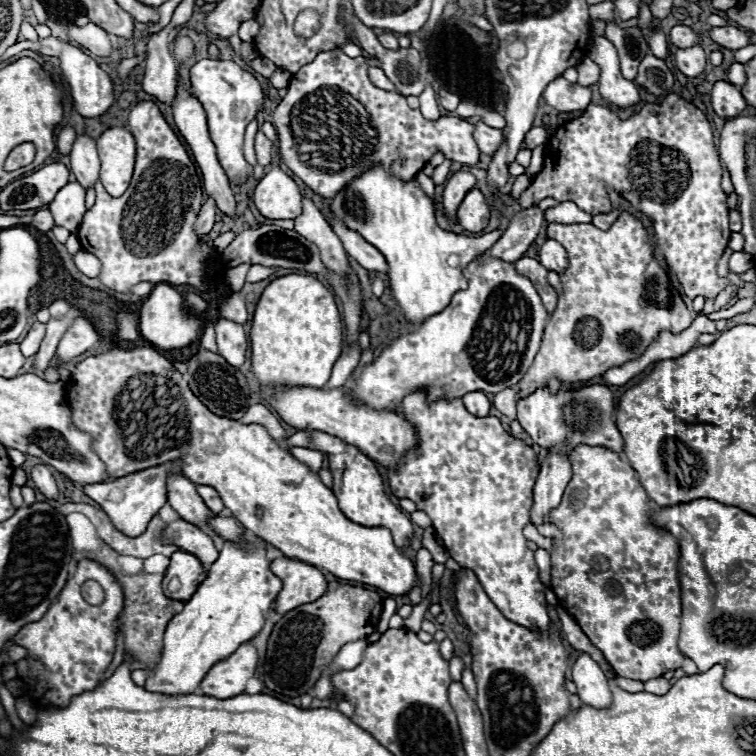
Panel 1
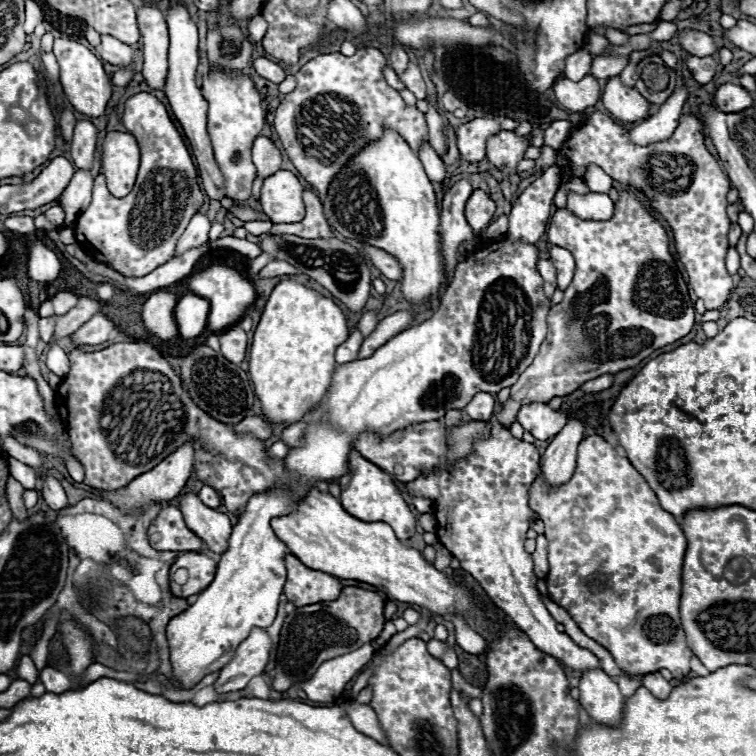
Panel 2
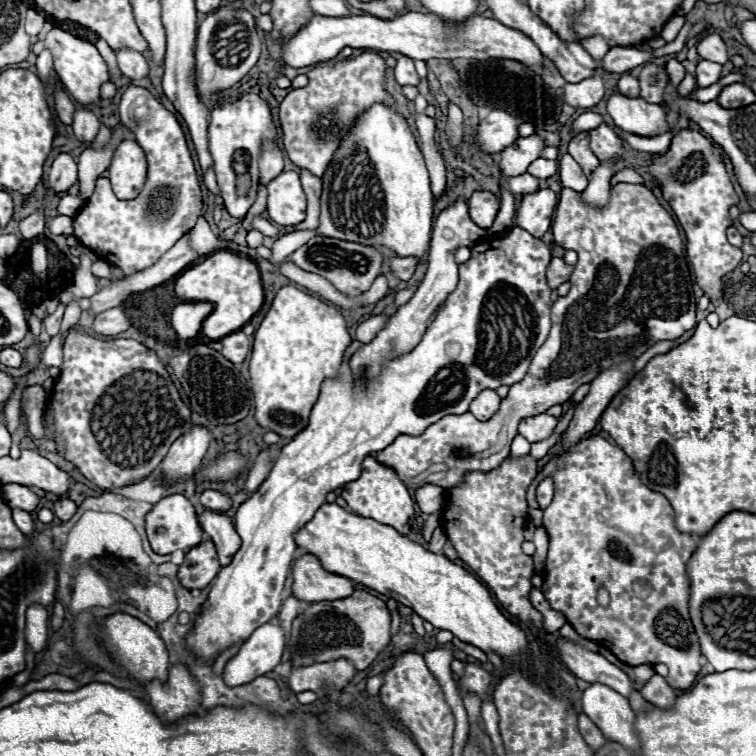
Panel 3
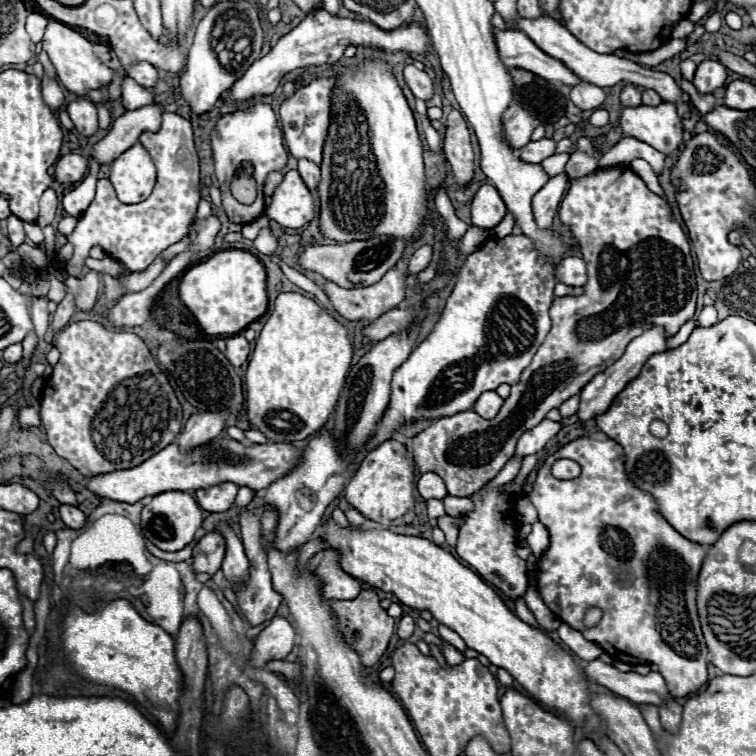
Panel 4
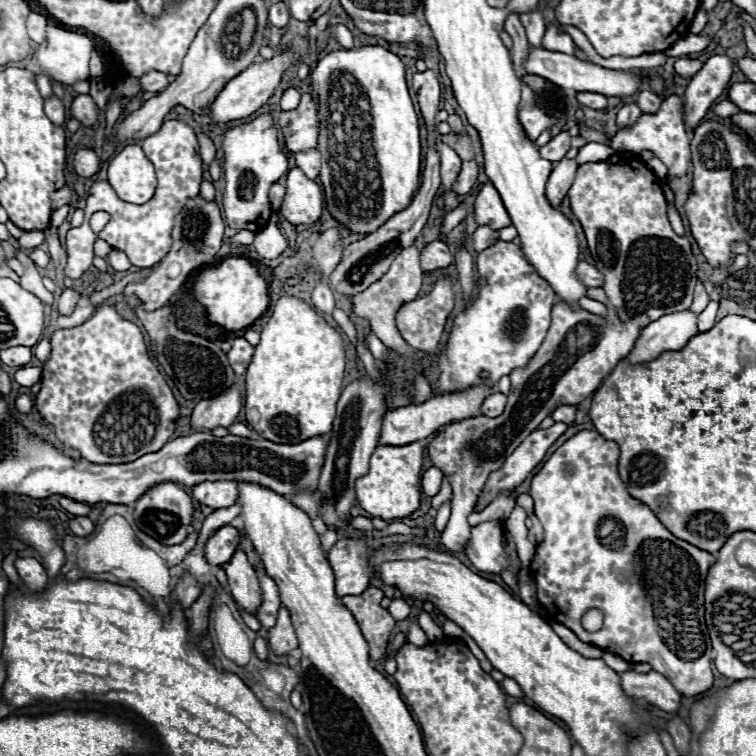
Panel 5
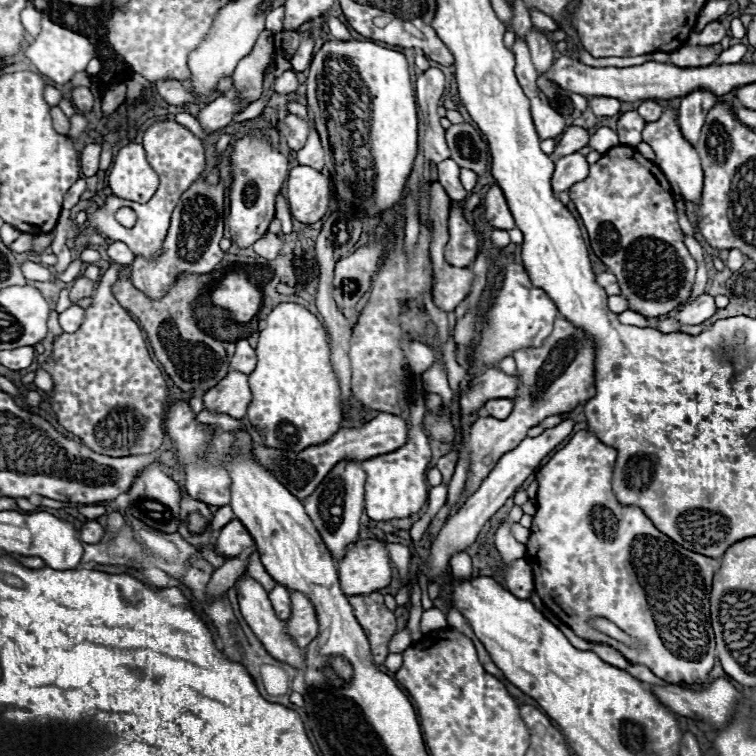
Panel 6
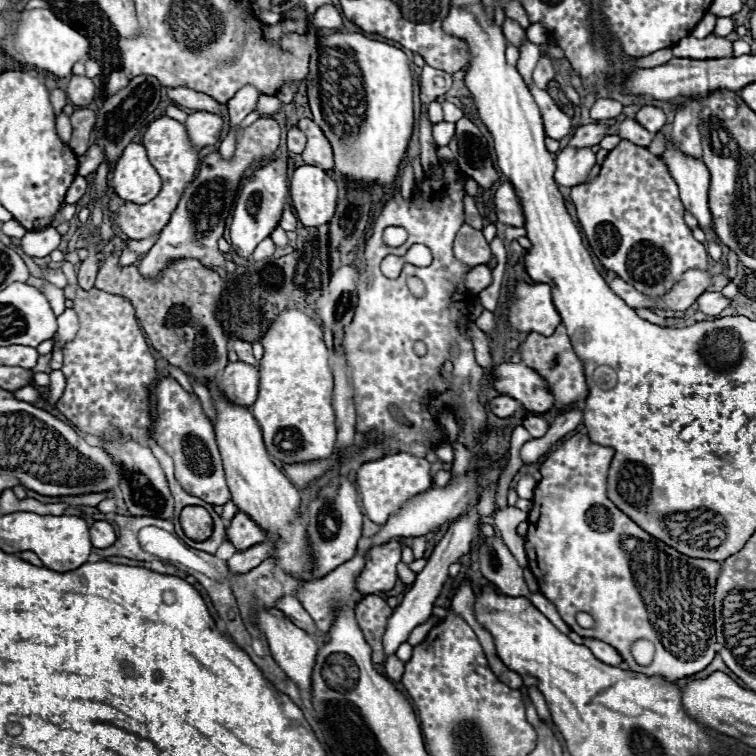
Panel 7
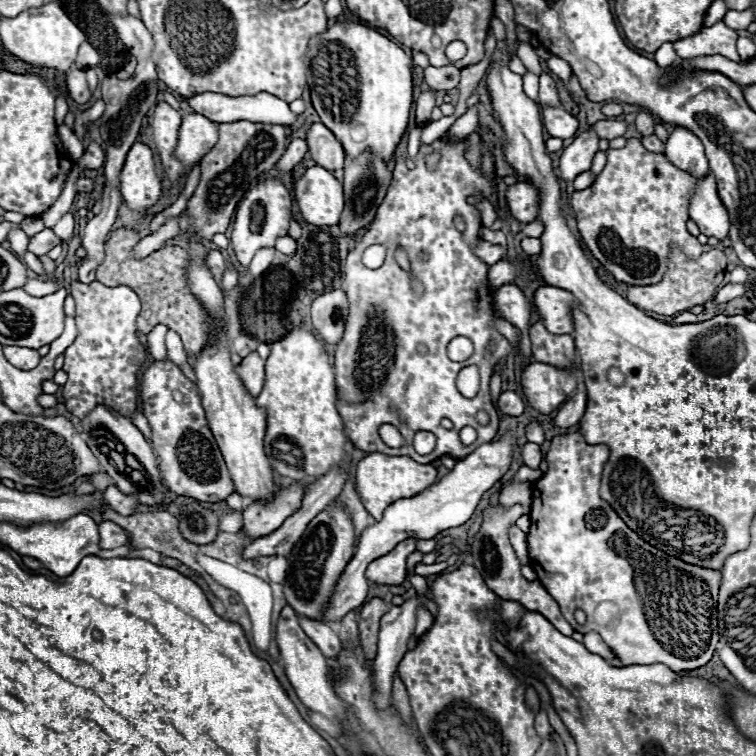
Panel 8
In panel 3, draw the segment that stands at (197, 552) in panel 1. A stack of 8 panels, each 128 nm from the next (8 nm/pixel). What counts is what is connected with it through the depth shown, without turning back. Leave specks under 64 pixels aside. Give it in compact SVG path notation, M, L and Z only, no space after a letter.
M182 494L162 498L146 516L146 532L156 554L194 548L202 542L196 510Z

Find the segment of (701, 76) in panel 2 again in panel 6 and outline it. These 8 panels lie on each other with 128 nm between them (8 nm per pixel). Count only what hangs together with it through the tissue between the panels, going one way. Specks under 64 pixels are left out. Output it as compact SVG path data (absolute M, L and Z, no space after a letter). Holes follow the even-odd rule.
M736 44L736 46L730 46L728 50L724 50L724 52L714 60L714 64L736 64L738 60L742 60L744 54L746 54L746 46L744 46L744 44ZM694 90L682 98L682 104L678 108L678 120L682 134L690 144L698 142L698 134L700 128L704 126L704 118L716 102L718 98L708 90Z

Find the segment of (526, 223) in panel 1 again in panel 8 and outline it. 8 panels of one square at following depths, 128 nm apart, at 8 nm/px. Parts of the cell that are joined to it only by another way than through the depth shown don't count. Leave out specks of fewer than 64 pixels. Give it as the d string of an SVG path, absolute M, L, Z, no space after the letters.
M582 132L570 146L562 150L558 178L572 182L578 174L586 172L592 166L592 158L598 152L598 136L594 132Z

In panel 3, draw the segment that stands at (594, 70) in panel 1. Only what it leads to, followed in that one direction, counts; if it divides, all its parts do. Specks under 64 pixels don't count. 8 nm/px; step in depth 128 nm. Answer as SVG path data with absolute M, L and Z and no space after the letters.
M614 46L604 56L602 64L604 64L604 70L610 72L610 74L624 74L624 72L636 68L636 66L646 64L652 58L654 58L652 54L640 52L640 50L632 48L632 46Z

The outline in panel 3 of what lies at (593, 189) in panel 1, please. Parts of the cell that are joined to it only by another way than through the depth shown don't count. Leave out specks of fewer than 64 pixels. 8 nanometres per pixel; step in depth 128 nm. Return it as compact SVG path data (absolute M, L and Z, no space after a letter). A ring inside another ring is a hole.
M606 122L590 130L588 134L590 134L590 150L598 156L600 162L610 162L612 158L622 160L622 154L626 154L622 140L618 138L618 134L614 134L614 130ZM684 128L672 138L664 154L652 156L648 174L660 186L662 196L670 196L668 204L684 230L685 251L698 286L704 292L714 290L722 278L734 270L724 268L724 234L732 226L728 210L732 204L738 204L738 196L718 148L700 132Z

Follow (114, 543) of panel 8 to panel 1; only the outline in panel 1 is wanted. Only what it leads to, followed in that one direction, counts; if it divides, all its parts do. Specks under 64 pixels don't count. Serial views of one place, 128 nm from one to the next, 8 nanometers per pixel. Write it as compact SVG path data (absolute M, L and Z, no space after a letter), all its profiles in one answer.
M36 464L36 466L32 466L30 478L34 480L36 488L38 488L46 498L52 498L52 500L54 500L54 498L58 496L56 480L54 480L54 476L50 474L50 470L48 470L46 464Z

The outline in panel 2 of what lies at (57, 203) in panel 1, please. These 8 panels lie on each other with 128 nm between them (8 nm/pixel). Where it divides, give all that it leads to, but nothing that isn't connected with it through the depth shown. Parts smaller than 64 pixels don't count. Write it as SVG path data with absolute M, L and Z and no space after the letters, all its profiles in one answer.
M76 170L70 184L64 188L64 192L58 198L58 206L64 210L64 224L68 228L74 228L78 216L88 208L90 196L92 196L94 178L86 170Z

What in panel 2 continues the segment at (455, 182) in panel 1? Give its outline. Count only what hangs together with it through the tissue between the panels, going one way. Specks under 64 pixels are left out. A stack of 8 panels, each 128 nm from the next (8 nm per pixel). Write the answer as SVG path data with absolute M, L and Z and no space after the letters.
M458 180L442 200L442 210L440 210L440 240L442 240L442 256L446 264L446 274L452 278L452 272L458 264L458 254L456 248L464 240L476 240L478 234L468 226L464 218L464 206L466 200L472 194L472 186L468 180Z

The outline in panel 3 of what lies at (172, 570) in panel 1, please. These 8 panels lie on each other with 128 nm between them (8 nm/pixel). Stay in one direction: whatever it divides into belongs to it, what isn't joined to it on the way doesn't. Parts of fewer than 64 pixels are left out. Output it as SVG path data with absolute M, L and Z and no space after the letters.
M208 540L188 550L176 576L184 588L192 590L192 588L208 586L218 572L220 572L220 562L216 556L216 548Z

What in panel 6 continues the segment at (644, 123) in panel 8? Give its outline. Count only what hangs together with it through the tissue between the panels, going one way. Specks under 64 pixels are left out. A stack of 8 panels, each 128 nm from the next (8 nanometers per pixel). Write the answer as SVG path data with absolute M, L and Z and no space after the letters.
M644 100L644 102L638 106L636 112L638 112L646 122L654 122L654 120L660 118L662 106L660 106L658 102L654 102L654 100Z

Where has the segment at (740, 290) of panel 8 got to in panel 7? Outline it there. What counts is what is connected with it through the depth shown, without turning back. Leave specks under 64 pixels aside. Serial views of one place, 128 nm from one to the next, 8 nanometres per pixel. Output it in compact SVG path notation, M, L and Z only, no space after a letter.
M704 292L696 300L696 304L698 304L698 310L702 314L706 314L706 316L718 316L730 304L730 300L726 300L720 292Z

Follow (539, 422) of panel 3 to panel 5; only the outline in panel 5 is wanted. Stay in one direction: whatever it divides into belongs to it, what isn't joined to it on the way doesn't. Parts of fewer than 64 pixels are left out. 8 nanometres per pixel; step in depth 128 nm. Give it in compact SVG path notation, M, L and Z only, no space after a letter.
M554 422L550 428L534 430L504 462L504 466L490 474L486 488L480 494L480 500L490 504L500 490L516 488L524 482L524 478L534 470L534 466L546 456L548 448L556 442L558 436L566 432L568 424Z

